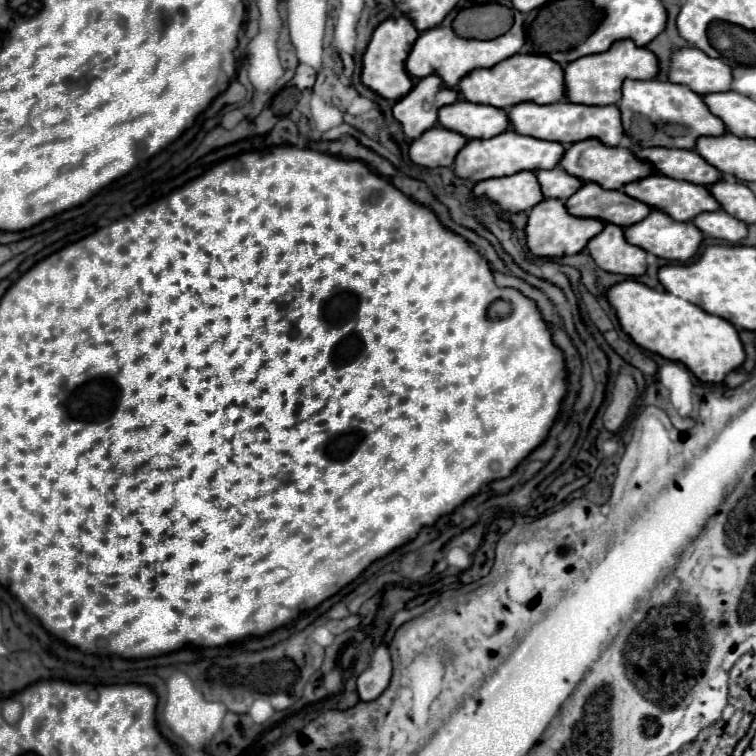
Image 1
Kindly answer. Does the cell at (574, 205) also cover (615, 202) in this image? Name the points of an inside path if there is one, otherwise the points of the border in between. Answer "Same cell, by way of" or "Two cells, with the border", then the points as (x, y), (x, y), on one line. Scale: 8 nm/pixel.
Same cell, by way of (595, 204)

